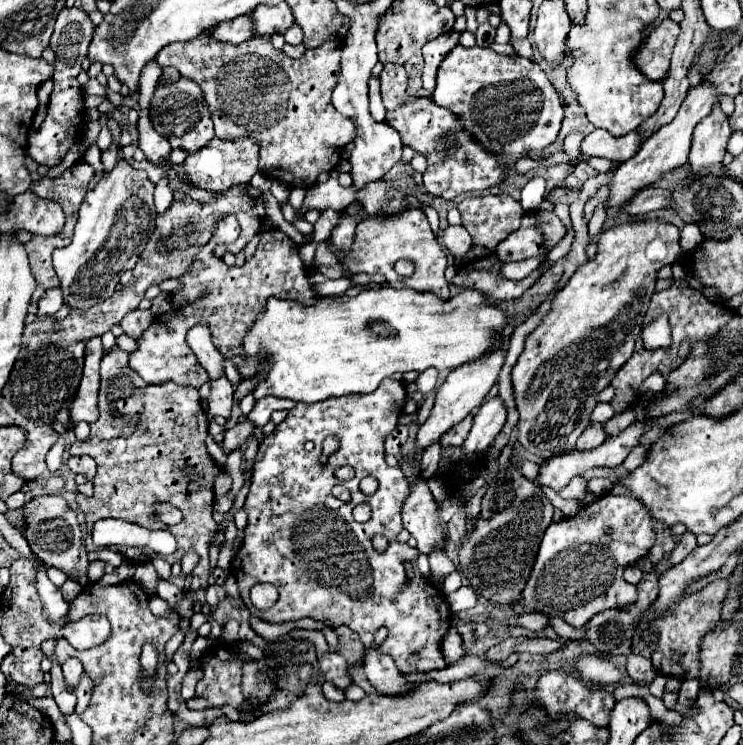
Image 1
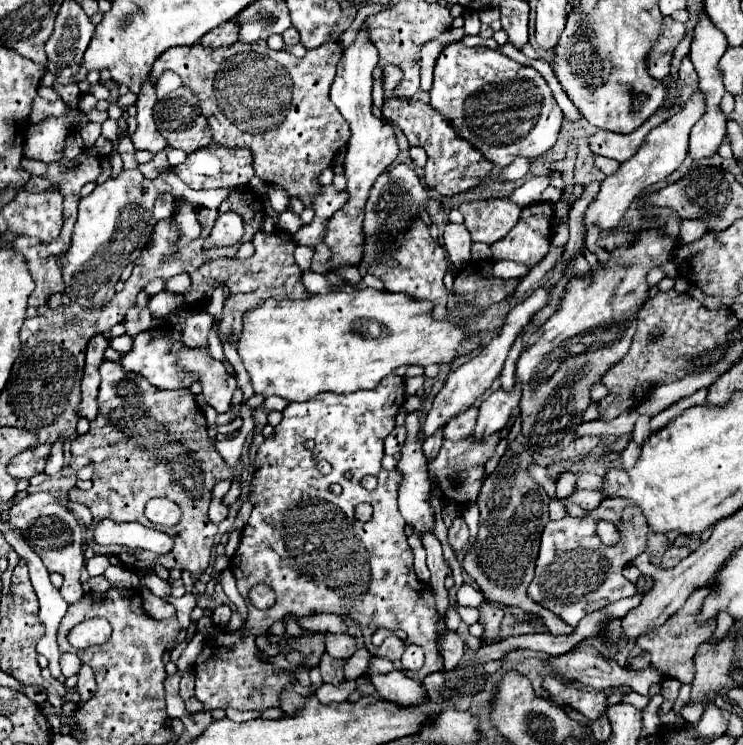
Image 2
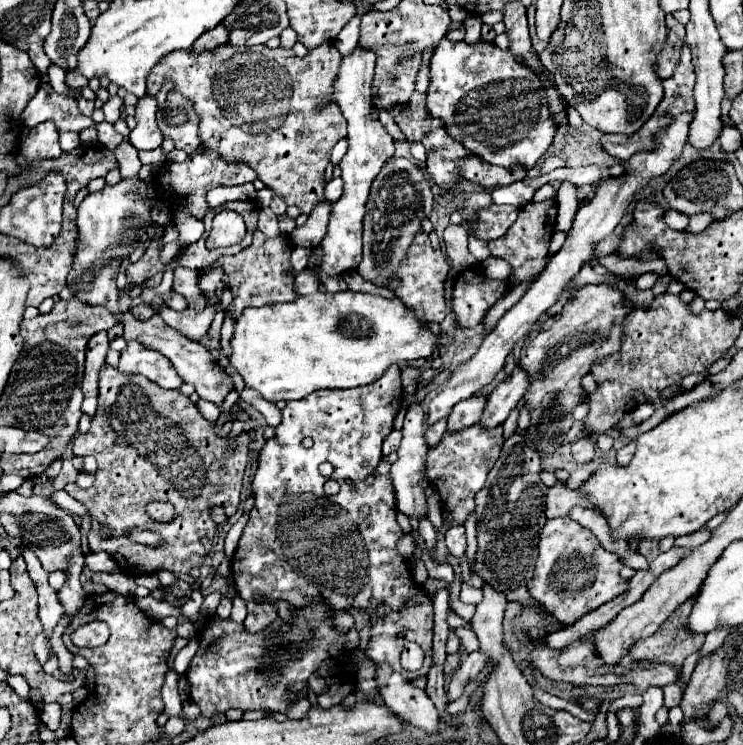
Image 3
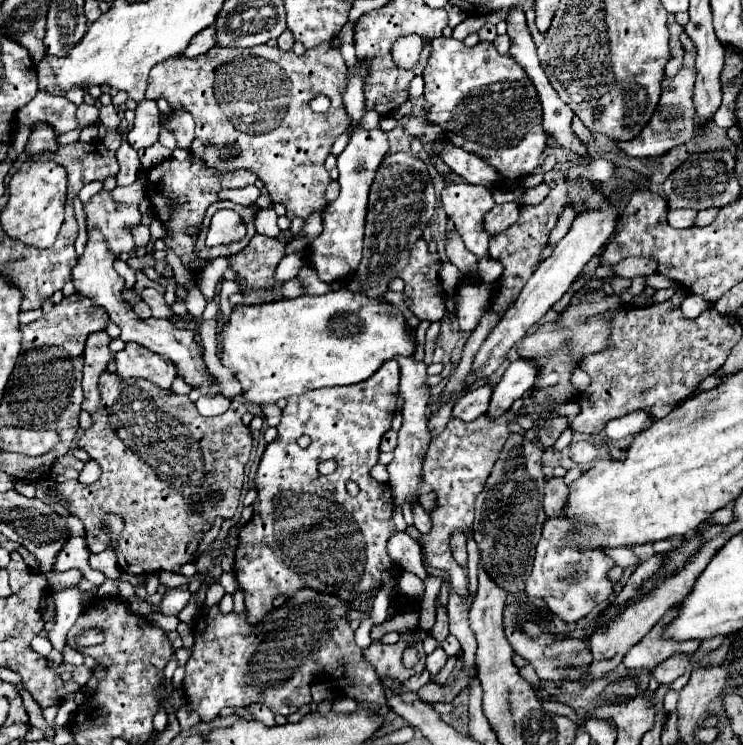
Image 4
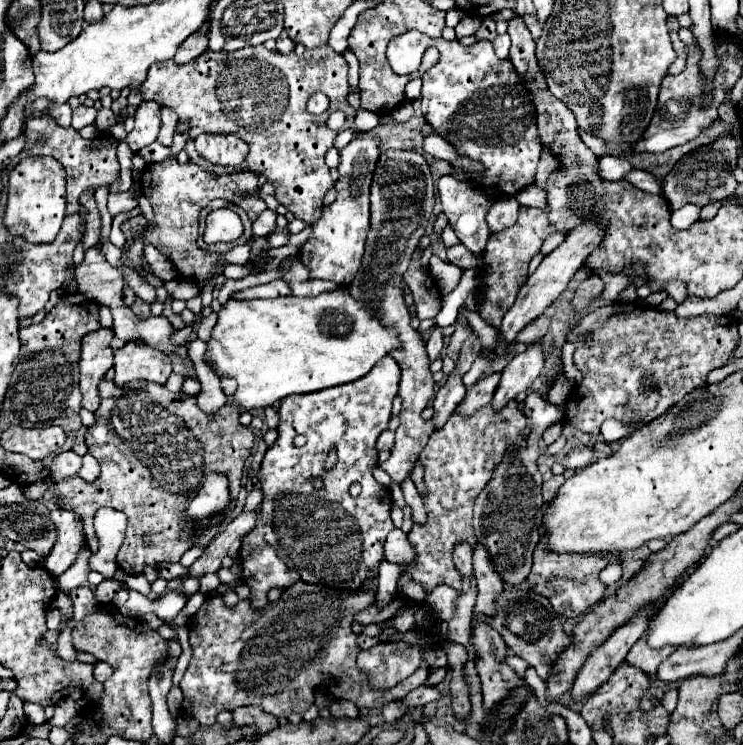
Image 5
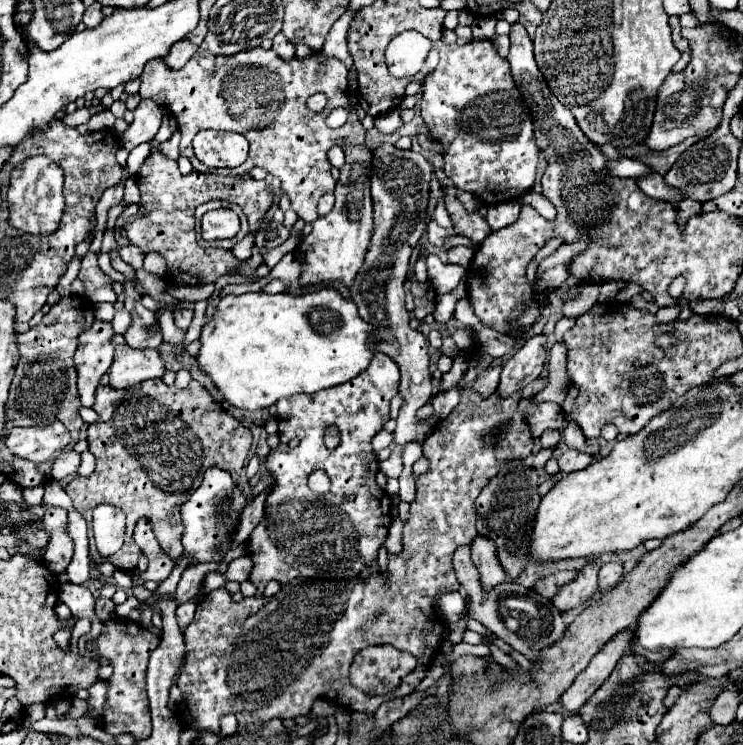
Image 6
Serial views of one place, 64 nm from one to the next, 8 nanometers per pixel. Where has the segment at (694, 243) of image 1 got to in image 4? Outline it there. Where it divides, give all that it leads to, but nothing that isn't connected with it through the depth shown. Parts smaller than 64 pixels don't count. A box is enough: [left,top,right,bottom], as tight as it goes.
[694,208,718,227]

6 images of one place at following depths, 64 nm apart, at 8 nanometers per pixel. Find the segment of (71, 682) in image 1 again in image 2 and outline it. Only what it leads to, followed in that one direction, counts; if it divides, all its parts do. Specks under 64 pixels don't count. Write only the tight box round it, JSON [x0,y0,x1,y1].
[60,654,82,678]

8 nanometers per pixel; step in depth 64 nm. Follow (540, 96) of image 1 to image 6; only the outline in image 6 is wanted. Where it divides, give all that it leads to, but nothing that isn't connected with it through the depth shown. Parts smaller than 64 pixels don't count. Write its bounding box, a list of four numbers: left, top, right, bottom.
[420,40,540,206]

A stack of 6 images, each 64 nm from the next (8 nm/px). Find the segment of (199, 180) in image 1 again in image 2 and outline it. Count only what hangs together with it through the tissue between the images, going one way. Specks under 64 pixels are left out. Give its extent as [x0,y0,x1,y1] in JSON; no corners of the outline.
[176,142,254,190]

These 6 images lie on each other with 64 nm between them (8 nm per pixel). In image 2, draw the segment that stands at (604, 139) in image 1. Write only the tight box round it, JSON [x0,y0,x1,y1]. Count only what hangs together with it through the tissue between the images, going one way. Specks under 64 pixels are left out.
[588,108,668,162]

